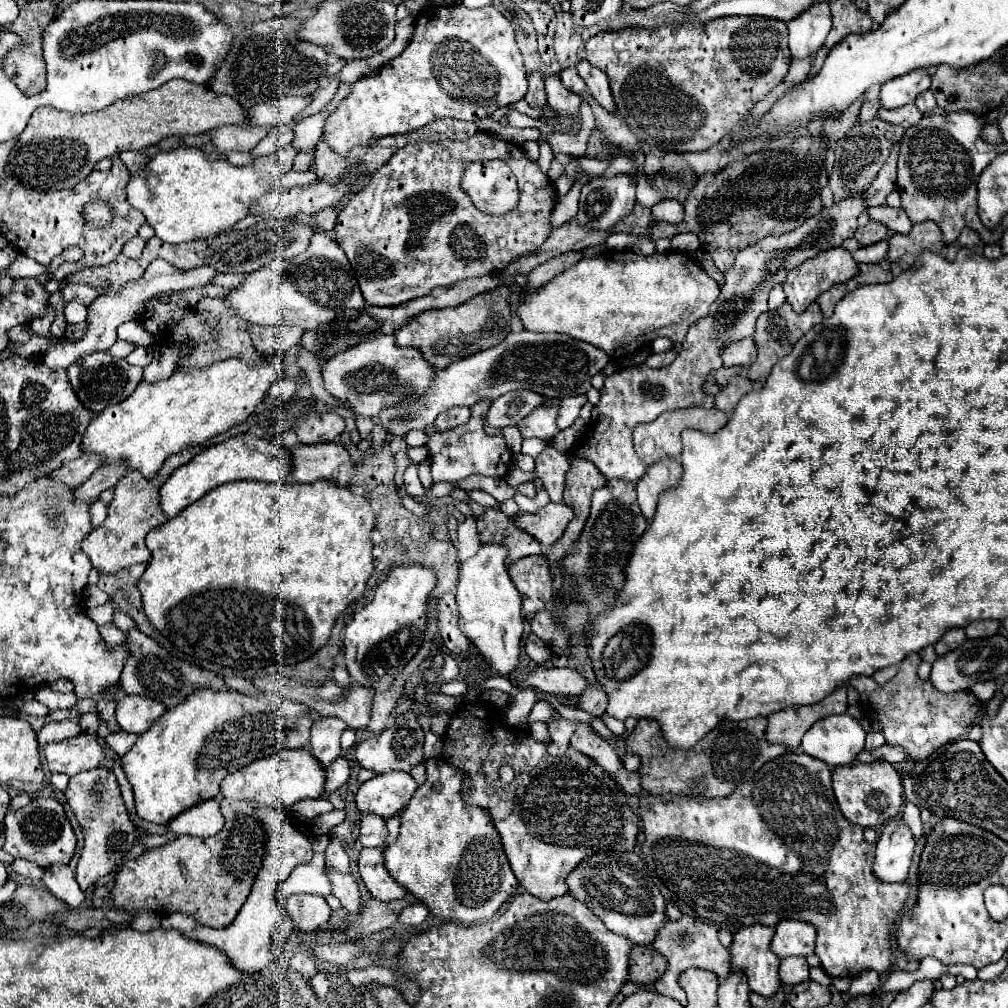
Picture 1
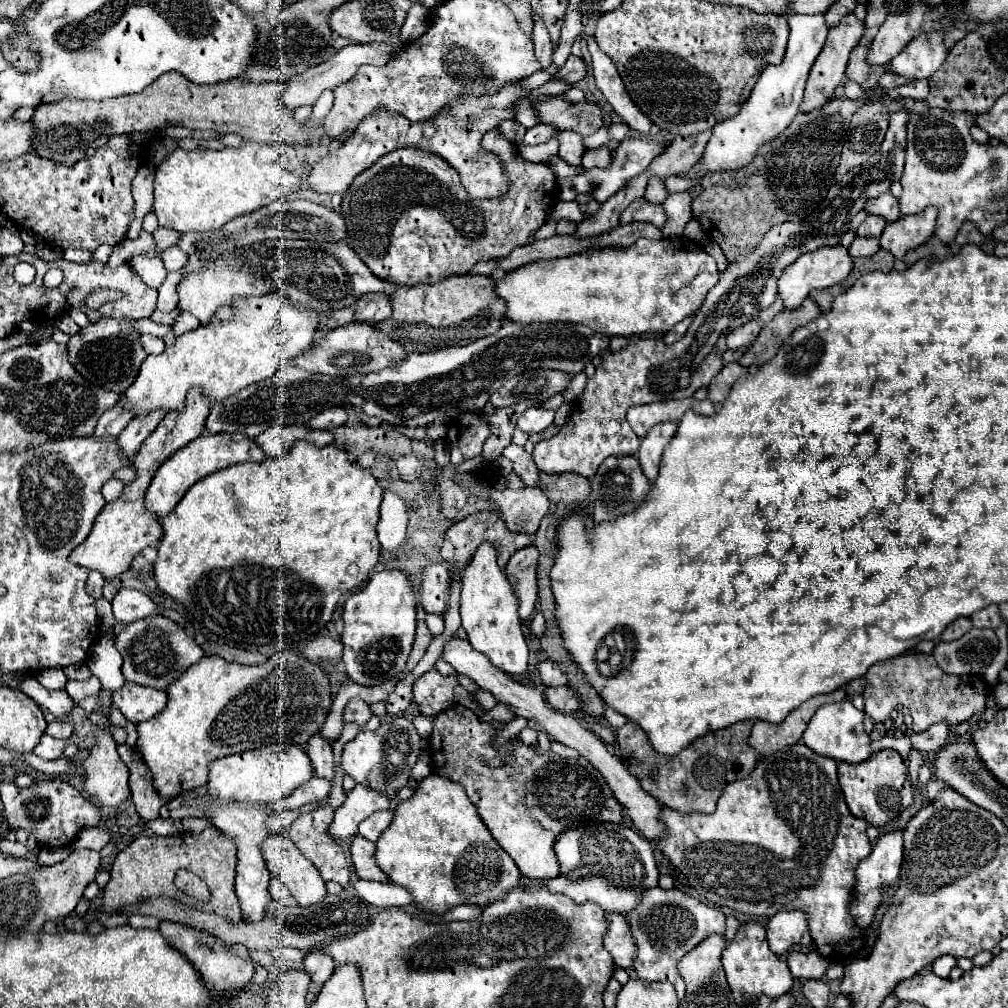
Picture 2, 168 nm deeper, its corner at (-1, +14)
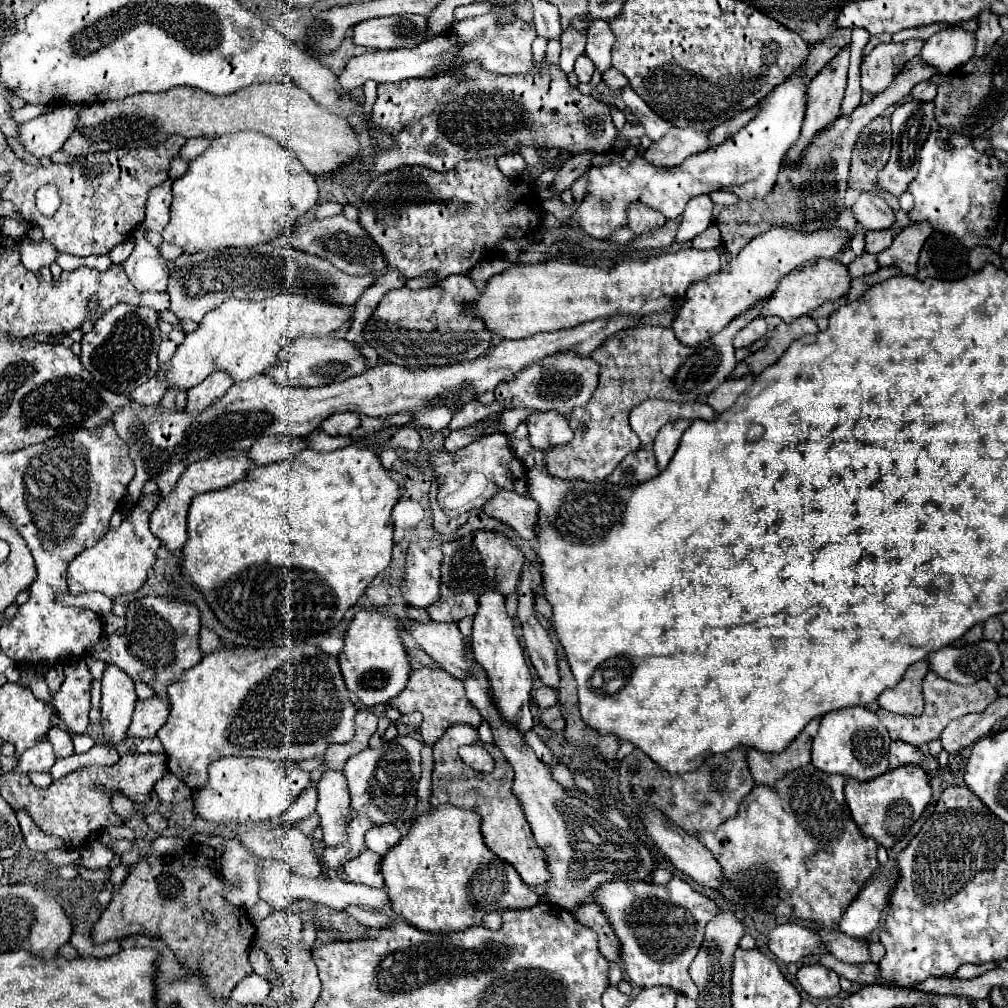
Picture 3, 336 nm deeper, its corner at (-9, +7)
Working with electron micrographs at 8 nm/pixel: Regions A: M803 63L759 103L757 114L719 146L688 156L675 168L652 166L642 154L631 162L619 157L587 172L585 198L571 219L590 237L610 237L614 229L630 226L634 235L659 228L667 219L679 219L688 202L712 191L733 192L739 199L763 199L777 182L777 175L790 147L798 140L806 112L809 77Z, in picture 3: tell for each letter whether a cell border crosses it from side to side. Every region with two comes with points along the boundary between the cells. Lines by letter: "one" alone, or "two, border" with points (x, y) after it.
A: two, border (666, 219), (658, 210), (635, 200), (626, 208), (627, 224)

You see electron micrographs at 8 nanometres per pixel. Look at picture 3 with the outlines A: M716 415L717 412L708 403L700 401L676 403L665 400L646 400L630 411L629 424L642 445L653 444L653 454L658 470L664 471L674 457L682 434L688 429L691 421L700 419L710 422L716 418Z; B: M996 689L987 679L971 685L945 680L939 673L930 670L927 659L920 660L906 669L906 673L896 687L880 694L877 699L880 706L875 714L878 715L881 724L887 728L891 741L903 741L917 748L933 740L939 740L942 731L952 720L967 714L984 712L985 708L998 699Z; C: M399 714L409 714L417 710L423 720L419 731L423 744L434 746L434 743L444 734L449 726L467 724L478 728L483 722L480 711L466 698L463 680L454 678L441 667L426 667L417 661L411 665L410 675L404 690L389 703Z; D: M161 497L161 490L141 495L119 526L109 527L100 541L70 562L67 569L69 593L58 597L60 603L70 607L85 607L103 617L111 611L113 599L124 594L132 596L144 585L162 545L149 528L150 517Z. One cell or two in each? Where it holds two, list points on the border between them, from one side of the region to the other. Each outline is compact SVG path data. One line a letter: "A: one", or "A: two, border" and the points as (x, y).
A: two, border (690, 421), (688, 419), (677, 419), (668, 422), (657, 433), (653, 443)
B: two, border (930, 670), (920, 683), (923, 701), (920, 713), (902, 715), (883, 707), (879, 708)
C: one
D: two, border (69, 593), (102, 591), (112, 599)

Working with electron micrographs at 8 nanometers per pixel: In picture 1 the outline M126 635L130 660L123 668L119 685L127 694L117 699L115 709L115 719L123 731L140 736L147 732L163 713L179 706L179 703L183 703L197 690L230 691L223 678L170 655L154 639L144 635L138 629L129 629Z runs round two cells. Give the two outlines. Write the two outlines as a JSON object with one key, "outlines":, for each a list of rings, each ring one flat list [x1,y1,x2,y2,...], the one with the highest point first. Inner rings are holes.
{"outlines":[[[138,629,126,631,127,643,130,650,130,660,123,668,120,684,127,694,142,695,163,703,164,707,172,709,192,695,197,690,230,691,223,678,214,675,194,664,189,664,170,655,154,639,144,635]],[[123,695,117,699,116,704,115,719,119,727,127,733,136,733,139,736,147,732,168,710,163,703,142,695]]]}

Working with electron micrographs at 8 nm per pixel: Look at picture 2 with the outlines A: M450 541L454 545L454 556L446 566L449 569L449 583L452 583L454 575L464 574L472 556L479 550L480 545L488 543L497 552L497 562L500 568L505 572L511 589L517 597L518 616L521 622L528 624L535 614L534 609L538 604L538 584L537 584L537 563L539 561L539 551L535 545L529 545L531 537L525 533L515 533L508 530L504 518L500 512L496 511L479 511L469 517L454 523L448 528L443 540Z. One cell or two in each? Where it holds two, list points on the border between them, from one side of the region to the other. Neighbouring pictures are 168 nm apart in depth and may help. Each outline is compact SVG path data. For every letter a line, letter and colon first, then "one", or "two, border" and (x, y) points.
A: two, border (528, 545), (520, 548), (507, 561), (503, 570)

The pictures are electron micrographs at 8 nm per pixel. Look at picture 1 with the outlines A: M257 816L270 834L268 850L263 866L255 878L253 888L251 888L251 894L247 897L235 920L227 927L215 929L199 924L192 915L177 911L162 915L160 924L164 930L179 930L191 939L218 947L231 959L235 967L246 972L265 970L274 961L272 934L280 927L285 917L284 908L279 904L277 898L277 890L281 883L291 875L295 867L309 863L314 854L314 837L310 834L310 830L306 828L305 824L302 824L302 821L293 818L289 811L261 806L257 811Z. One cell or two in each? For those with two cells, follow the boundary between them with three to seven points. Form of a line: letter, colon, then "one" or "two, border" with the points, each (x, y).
A: one

